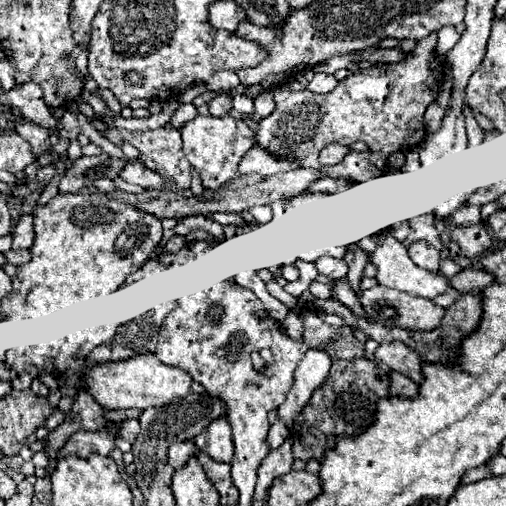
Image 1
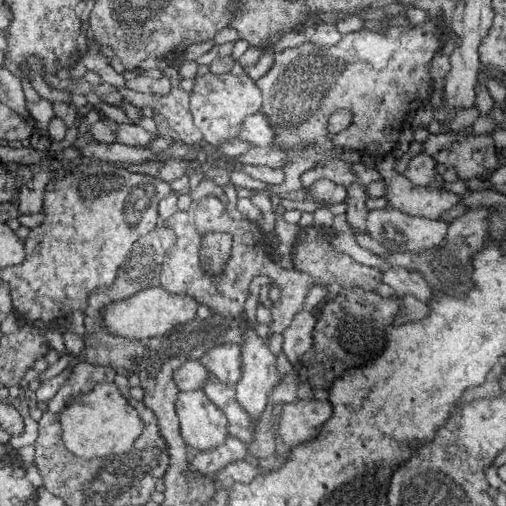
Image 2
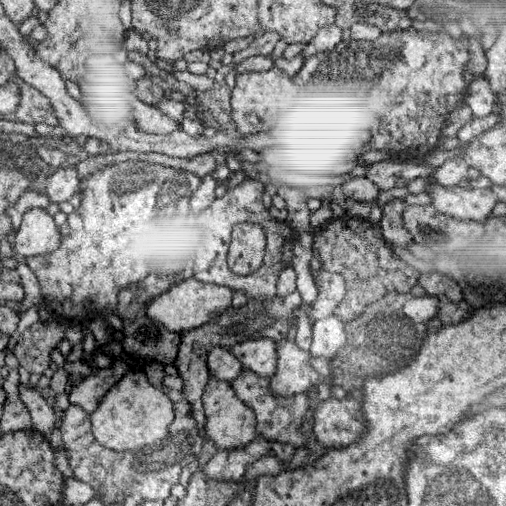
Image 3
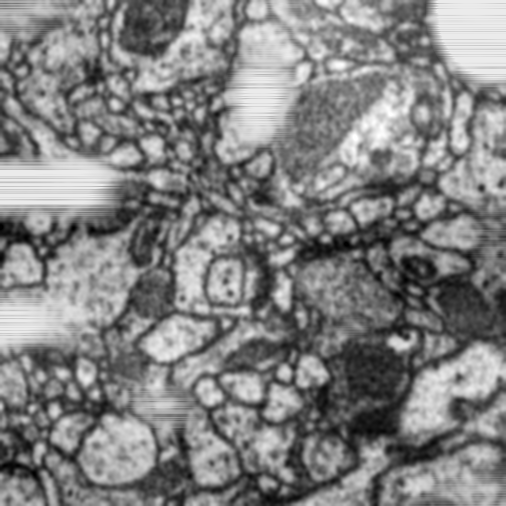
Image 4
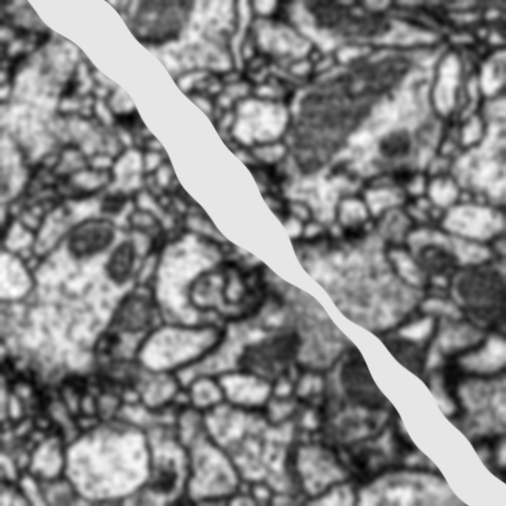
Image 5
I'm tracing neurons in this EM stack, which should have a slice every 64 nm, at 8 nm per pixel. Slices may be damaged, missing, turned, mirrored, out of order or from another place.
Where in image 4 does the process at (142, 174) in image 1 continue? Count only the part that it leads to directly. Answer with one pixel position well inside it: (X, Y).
(126, 156)

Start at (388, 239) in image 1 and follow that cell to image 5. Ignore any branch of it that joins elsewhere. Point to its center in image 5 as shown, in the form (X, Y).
(481, 223)

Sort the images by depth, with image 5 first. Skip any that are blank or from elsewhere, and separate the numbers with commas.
5, 4, 3, 2, 1

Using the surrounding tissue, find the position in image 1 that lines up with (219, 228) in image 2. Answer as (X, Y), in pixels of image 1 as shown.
(217, 297)

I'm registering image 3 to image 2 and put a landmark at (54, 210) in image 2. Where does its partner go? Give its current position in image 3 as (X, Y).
(88, 198)

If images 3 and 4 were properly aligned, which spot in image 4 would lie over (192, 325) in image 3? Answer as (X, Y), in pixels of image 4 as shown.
(173, 358)

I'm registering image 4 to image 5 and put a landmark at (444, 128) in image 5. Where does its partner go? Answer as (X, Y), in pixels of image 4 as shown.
(426, 144)

